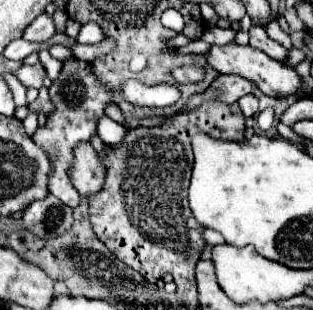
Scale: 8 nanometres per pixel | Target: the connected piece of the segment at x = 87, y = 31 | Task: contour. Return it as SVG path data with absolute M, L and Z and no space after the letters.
M87 23L81 27L79 35L77 35L77 41L81 45L93 45L93 43L99 43L103 39L103 31L97 23Z

